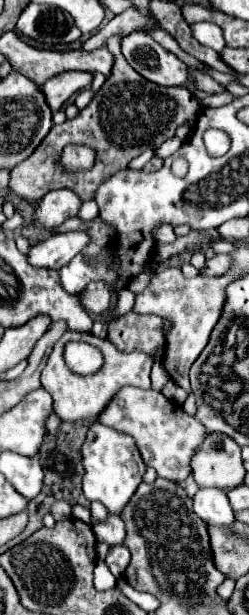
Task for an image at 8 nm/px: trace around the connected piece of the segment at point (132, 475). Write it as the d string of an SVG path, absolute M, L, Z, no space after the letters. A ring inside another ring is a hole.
M93 422L87 430L85 442L81 446L83 456L83 494L87 500L99 500L107 506L111 514L119 514L123 506L129 502L131 494L141 484L141 476L145 472L143 458L135 446L135 440L119 430Z

